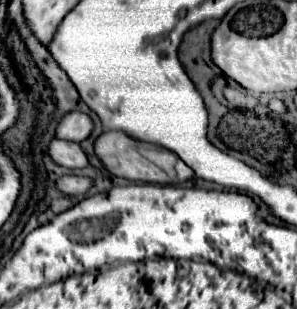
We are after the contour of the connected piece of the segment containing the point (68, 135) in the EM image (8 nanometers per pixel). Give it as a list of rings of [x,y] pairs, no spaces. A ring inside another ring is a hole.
[[[70,112],[64,116],[64,120],[58,126],[58,138],[82,142],[94,132],[94,122],[84,112]]]

